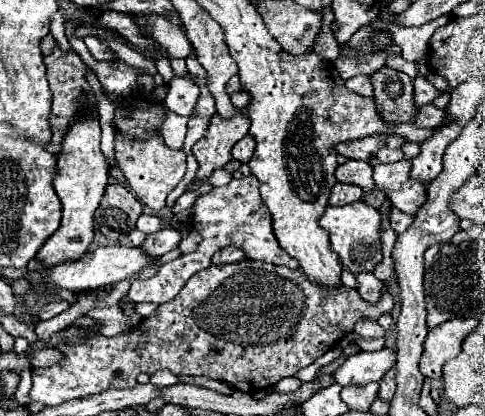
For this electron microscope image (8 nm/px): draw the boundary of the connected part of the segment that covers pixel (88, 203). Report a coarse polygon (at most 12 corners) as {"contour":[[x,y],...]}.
{"contour":[[95,118],[67,130],[53,188],[61,226],[35,256],[45,270],[93,240],[107,162]]}

